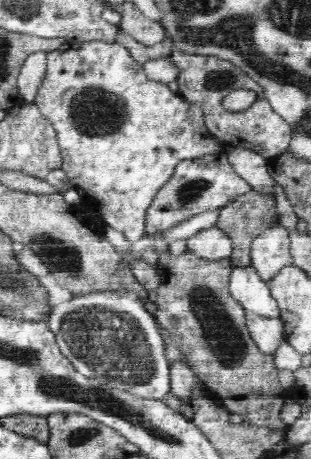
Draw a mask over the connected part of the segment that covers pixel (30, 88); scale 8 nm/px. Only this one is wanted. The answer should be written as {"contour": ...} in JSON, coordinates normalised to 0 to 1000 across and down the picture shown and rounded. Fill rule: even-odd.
{"contour":[[[148,113],[100,115],[68,144],[58,168],[58,196],[84,224],[109,224],[119,196],[148,166]]]}

